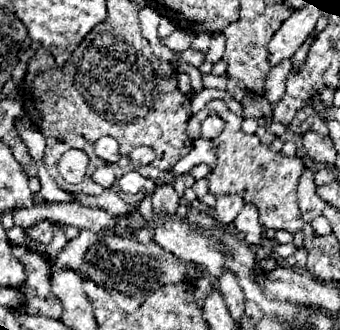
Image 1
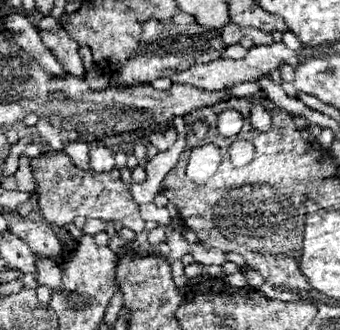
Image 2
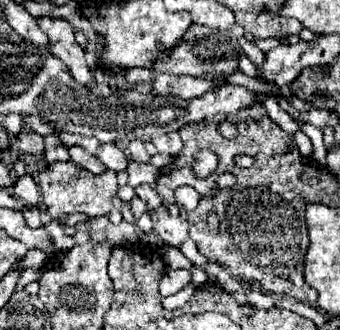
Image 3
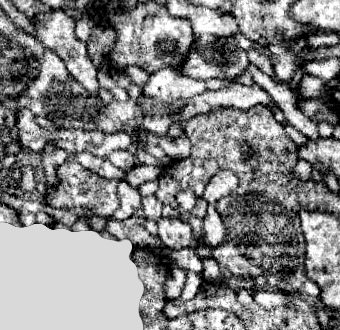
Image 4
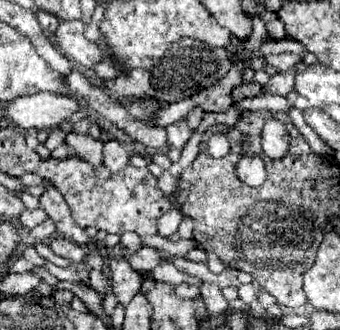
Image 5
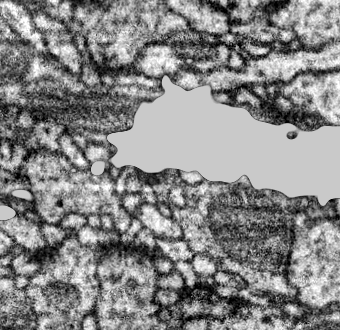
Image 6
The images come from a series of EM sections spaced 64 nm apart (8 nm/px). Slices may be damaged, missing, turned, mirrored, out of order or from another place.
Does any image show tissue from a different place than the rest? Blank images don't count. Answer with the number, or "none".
none

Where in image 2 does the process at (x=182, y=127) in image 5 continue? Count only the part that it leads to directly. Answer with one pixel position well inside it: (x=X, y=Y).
(x=163, y=140)

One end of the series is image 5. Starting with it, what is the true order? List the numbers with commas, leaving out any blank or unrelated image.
5, 1, 2, 6, 3, 4

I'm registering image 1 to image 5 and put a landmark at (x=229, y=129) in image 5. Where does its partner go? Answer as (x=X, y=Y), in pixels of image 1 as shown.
(x=116, y=189)

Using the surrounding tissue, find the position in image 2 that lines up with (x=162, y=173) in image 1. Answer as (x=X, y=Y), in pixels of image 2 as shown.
(x=174, y=156)

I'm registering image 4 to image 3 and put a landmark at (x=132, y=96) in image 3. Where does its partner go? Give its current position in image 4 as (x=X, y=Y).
(x=136, y=97)

